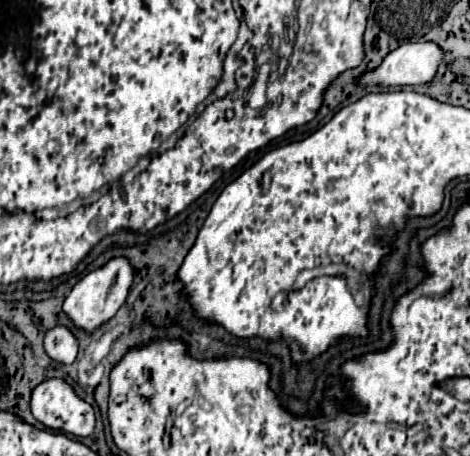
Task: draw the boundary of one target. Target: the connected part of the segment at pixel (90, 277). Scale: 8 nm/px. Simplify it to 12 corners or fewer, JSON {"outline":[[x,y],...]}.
{"outline":[[125,256],[85,274],[63,310],[93,332],[123,306],[133,284]]}

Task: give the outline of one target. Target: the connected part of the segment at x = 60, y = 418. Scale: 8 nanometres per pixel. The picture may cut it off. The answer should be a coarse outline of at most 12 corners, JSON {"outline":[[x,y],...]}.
{"outline":[[63,378],[31,392],[31,412],[47,428],[89,436],[93,406]]}

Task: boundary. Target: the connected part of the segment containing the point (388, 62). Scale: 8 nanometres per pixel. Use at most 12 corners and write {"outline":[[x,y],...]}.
{"outline":[[433,42],[391,50],[359,86],[431,82],[443,54]]}

